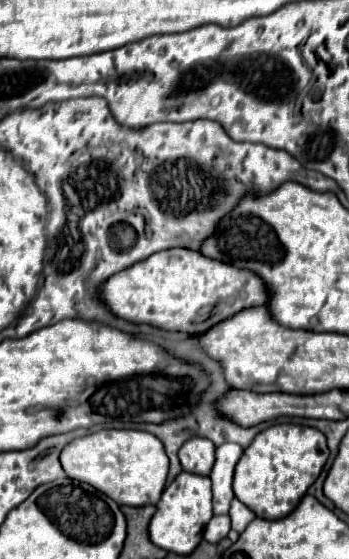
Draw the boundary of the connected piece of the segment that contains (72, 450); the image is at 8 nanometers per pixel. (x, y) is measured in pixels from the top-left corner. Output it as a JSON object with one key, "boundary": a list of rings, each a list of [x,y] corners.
{"boundary":[[[101,430],[83,438],[77,438],[75,442],[67,444],[61,452],[61,466],[67,472],[69,478],[83,480],[115,502],[119,506],[147,506],[147,504],[157,504],[161,498],[161,492],[165,488],[165,478],[169,470],[169,458],[163,450],[163,442],[159,442],[153,434],[143,432],[143,430]]]}

